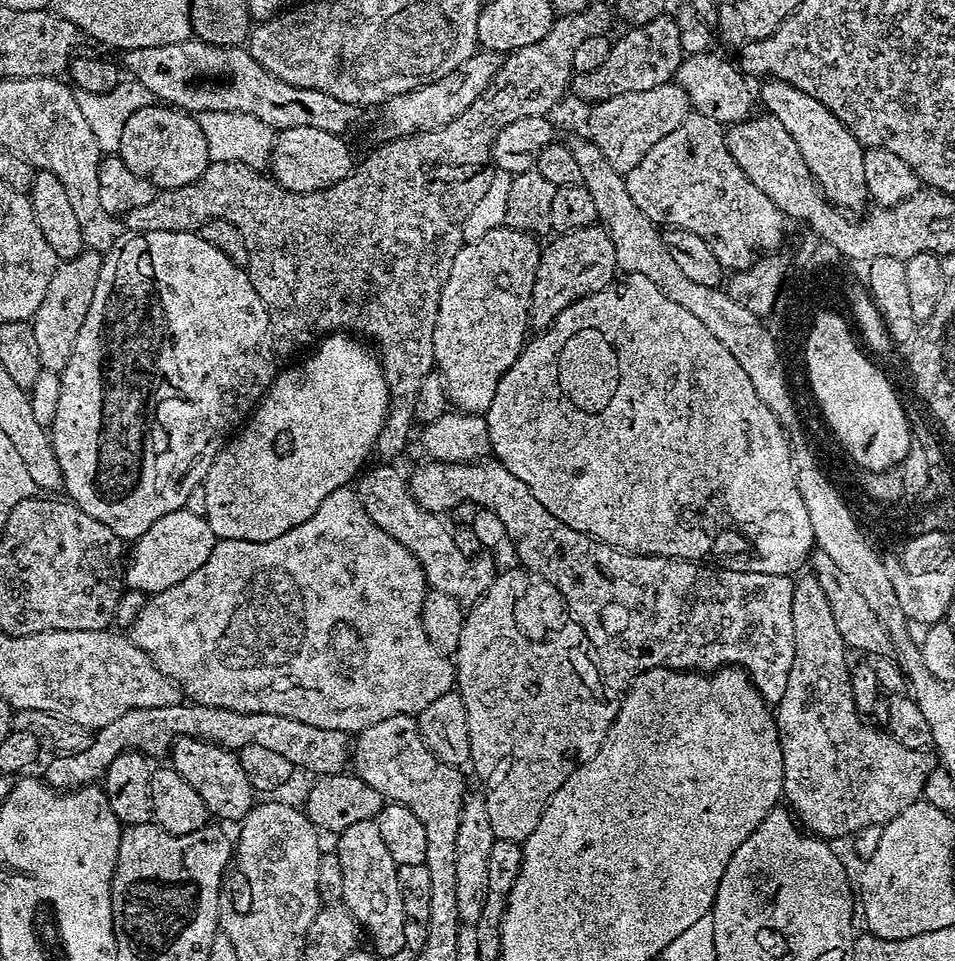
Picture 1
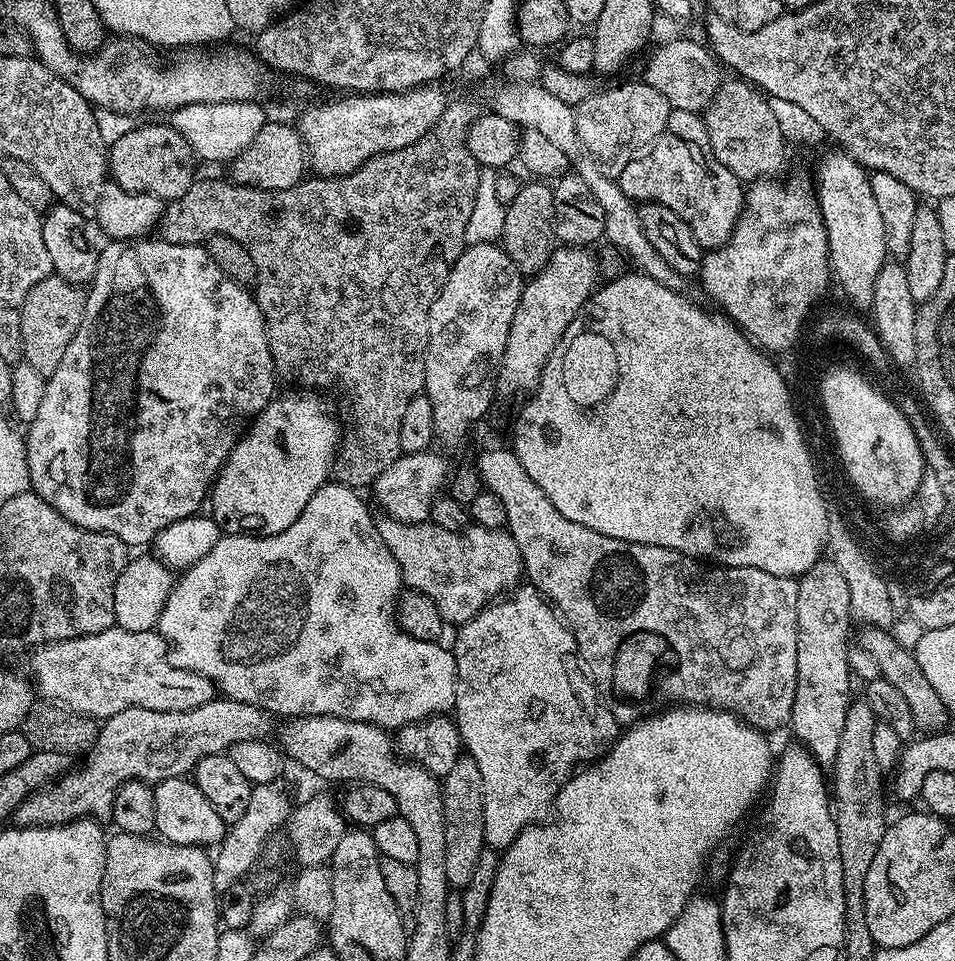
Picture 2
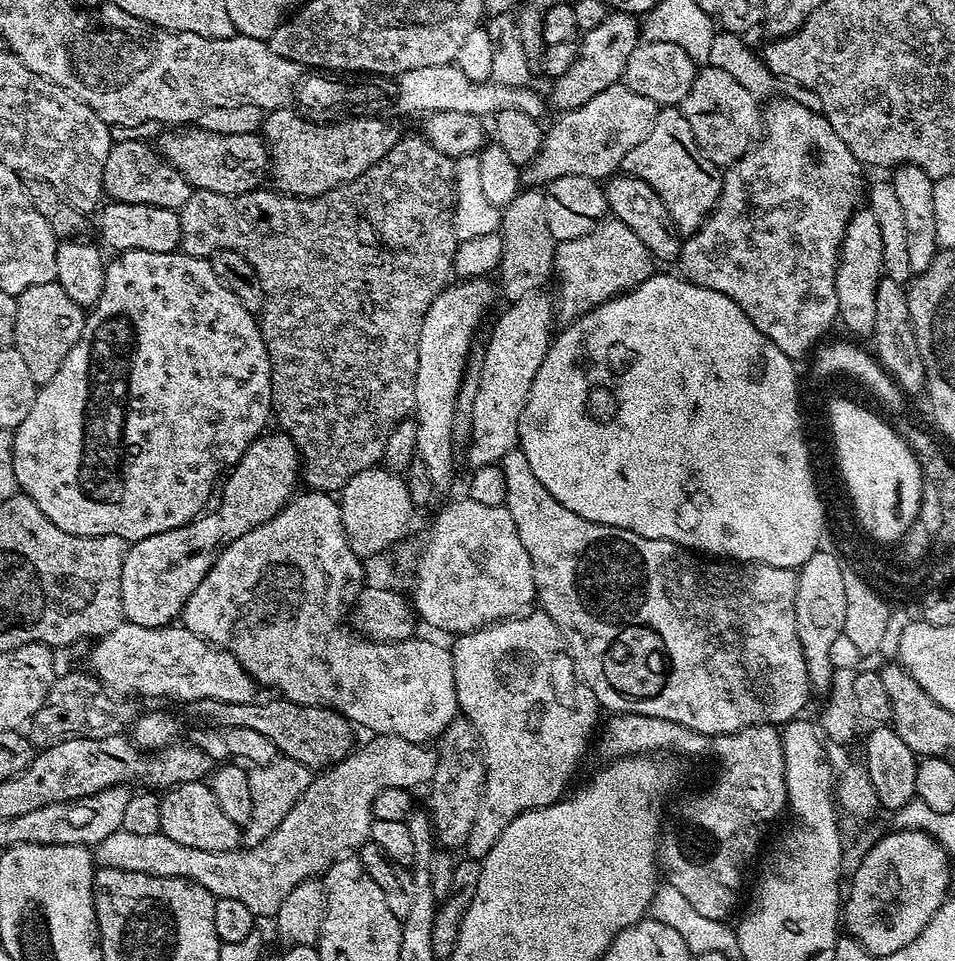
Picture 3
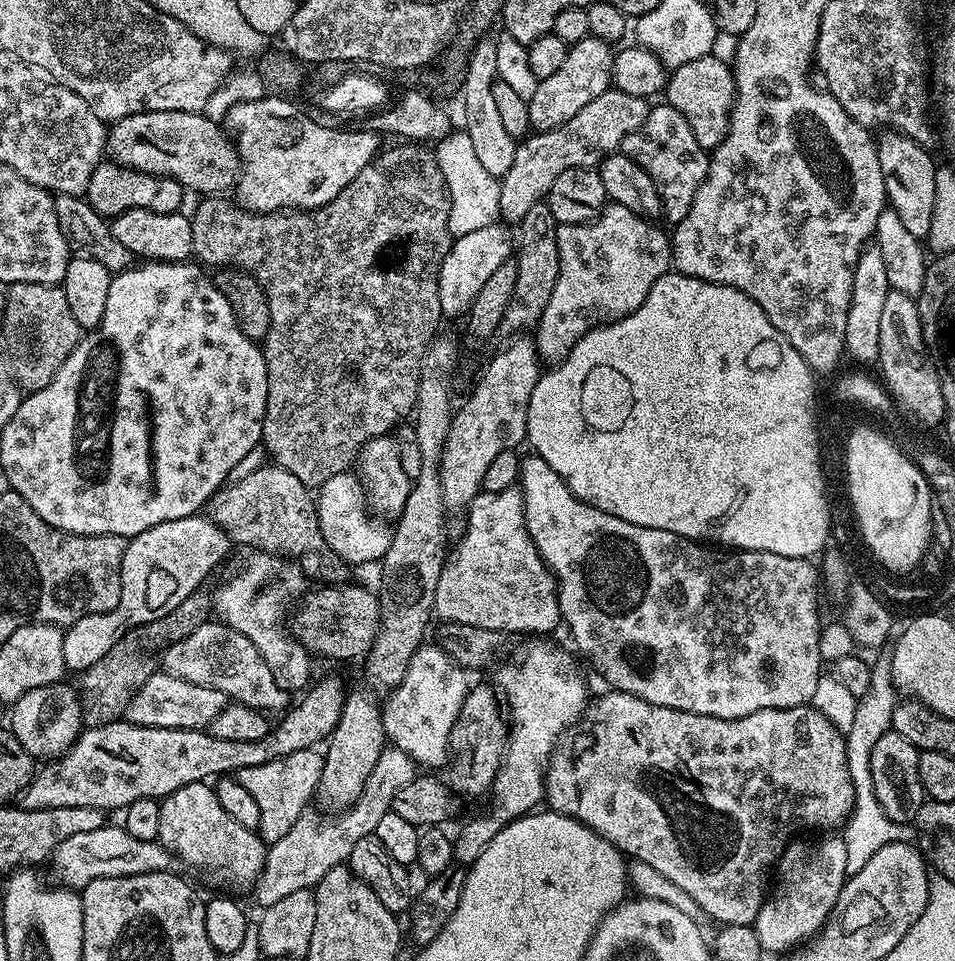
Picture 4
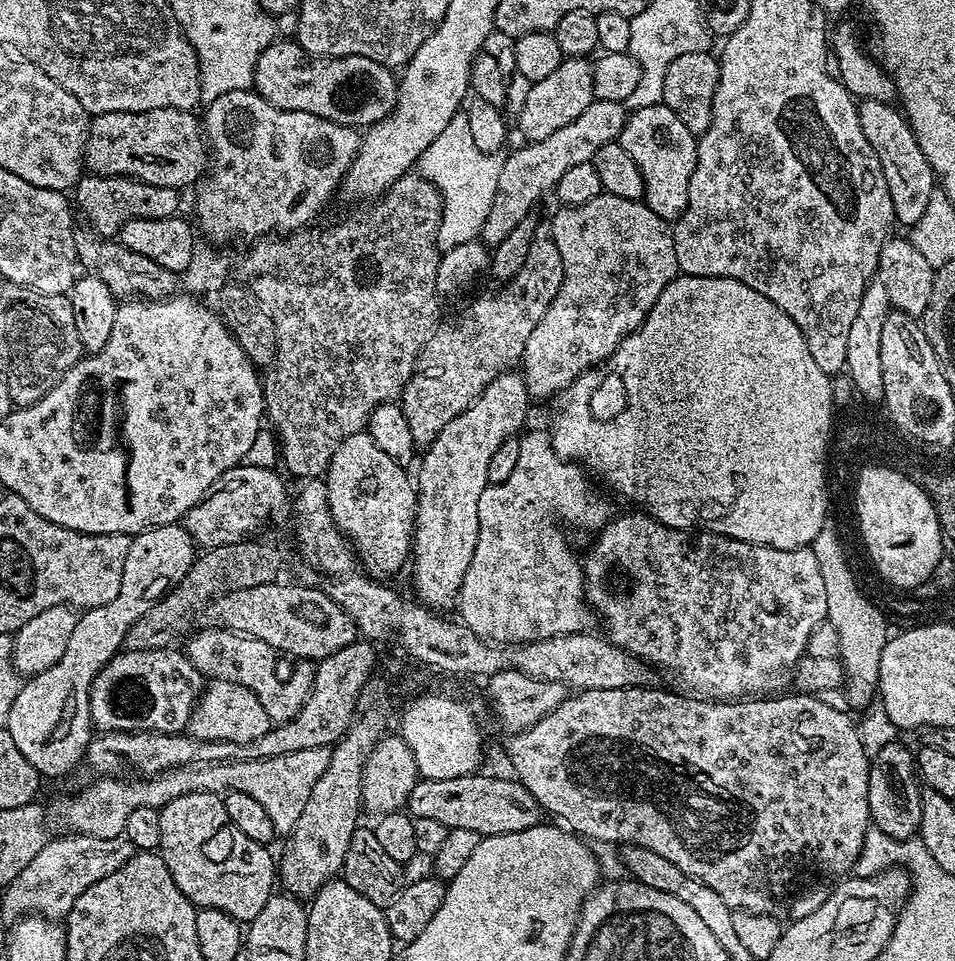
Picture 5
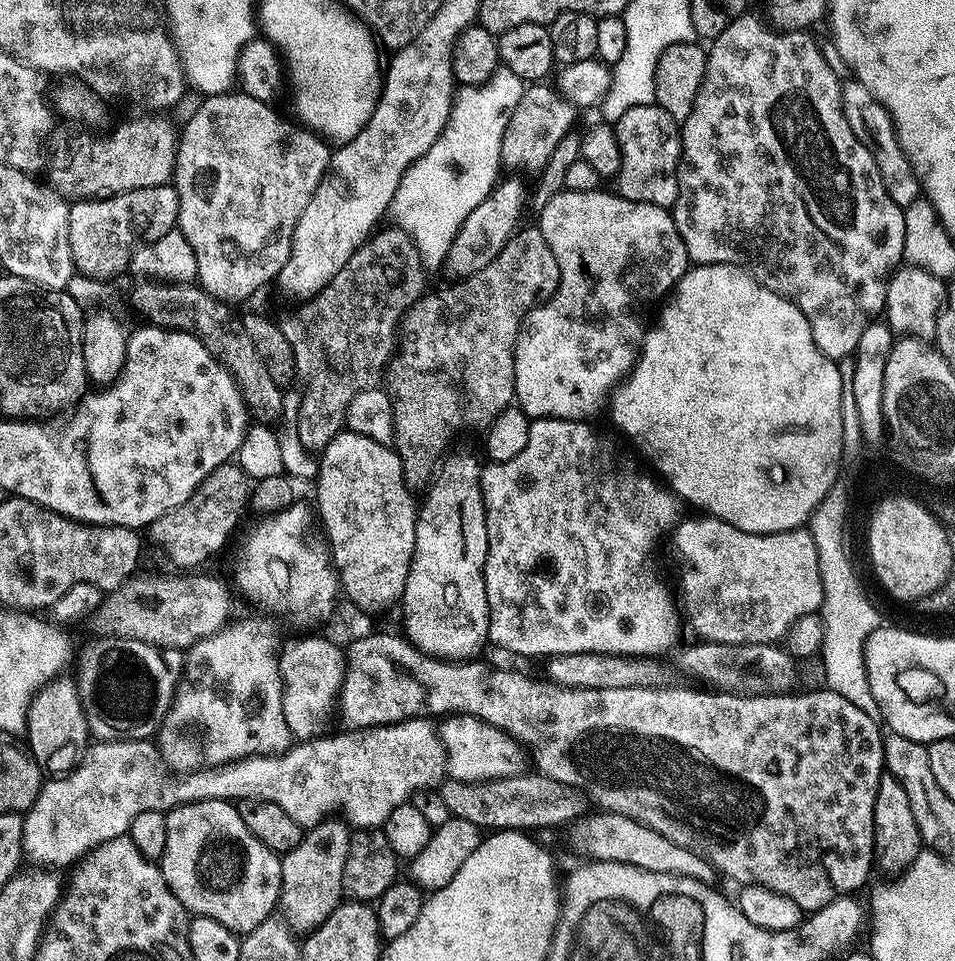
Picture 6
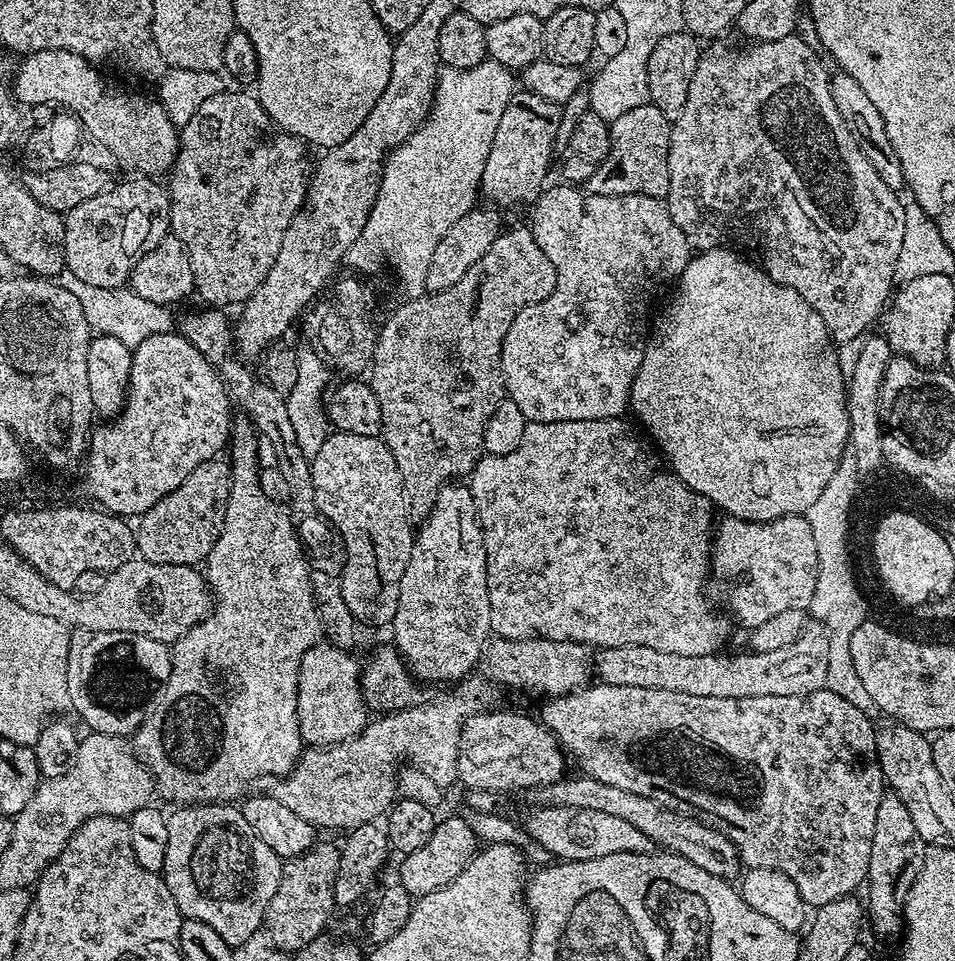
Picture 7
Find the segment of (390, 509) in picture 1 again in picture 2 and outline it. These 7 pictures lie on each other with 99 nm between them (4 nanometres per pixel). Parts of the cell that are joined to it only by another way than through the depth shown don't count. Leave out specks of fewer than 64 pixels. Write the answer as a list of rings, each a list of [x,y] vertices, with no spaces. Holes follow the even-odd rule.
[[[387,514],[381,517],[376,520],[376,529],[386,542],[386,550],[398,562],[403,583],[413,592],[426,594],[438,606],[445,625],[464,624],[521,583],[524,564],[514,538],[506,530],[468,526],[461,532],[451,532],[431,522],[404,524]]]

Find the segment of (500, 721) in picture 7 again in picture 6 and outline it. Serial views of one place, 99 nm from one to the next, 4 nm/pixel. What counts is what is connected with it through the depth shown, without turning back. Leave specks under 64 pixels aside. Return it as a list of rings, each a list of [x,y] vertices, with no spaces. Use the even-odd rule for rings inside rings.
[[[459,714],[449,715],[438,724],[438,739],[444,749],[444,766],[447,775],[454,780],[478,782],[497,780],[503,776],[517,775],[515,741],[500,728],[493,728],[484,720]]]

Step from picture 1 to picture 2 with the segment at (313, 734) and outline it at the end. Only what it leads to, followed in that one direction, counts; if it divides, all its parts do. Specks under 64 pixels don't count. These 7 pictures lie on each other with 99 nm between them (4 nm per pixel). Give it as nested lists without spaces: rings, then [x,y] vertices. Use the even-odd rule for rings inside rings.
[[[227,698],[181,712],[127,708],[99,725],[95,750],[87,753],[88,761],[77,772],[65,772],[51,786],[20,803],[15,823],[22,828],[45,828],[85,818],[111,821],[114,794],[126,781],[144,780],[155,786],[171,776],[184,776],[193,771],[203,756],[227,753],[238,742],[268,740],[272,723],[273,717],[258,706]]]

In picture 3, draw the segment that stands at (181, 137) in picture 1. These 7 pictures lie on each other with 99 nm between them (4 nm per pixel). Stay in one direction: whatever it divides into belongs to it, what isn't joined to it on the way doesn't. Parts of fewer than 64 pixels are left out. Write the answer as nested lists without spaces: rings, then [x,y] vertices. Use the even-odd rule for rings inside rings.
[[[117,139],[110,154],[106,154],[106,170],[102,170],[104,196],[109,201],[134,202],[146,206],[162,206],[179,209],[186,206],[190,194],[194,191],[192,184],[175,166],[165,160],[155,147],[143,144],[140,140]]]

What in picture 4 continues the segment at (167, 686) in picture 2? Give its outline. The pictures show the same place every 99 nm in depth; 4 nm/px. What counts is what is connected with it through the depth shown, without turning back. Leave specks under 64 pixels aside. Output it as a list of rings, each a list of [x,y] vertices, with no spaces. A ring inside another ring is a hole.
[[[207,622],[181,641],[167,645],[162,655],[164,655],[163,671],[184,678],[186,682],[194,682],[198,686],[210,686],[214,690],[222,690],[222,694],[229,701],[245,704],[247,708],[254,708],[257,712],[263,714],[280,712],[276,706],[280,704],[280,692],[276,692],[279,687],[278,682],[274,682],[274,674],[270,674],[270,666],[266,666],[266,658],[258,654],[258,646],[254,646],[250,638],[238,634],[238,630],[230,626],[219,622]]]

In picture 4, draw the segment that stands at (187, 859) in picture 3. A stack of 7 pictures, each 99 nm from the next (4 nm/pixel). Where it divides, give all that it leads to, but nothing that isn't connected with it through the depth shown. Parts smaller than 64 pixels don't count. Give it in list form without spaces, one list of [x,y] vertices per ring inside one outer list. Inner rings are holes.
[[[388,746],[378,758],[374,770],[370,770],[364,792],[350,807],[339,814],[305,810],[298,822],[294,822],[294,826],[290,826],[290,830],[286,830],[286,834],[278,838],[278,842],[267,845],[264,868],[254,885],[259,907],[265,909],[274,906],[274,902],[286,898],[286,894],[294,894],[294,890],[315,889],[316,883],[325,874],[347,861],[350,850],[354,850],[356,843],[375,833],[382,814],[392,811],[394,794],[398,794],[398,790],[402,790],[402,786],[406,786],[406,782],[410,782],[417,775],[416,761],[402,750]],[[105,826],[98,830],[89,830],[86,834],[74,834],[74,838],[66,838],[52,851],[50,865],[52,872],[57,876],[59,883],[63,887],[73,890],[83,890],[94,878],[118,878],[119,876],[133,876],[134,874],[150,874],[151,872],[171,872],[173,871],[174,857],[163,844],[154,840],[143,840],[134,838],[122,826]]]

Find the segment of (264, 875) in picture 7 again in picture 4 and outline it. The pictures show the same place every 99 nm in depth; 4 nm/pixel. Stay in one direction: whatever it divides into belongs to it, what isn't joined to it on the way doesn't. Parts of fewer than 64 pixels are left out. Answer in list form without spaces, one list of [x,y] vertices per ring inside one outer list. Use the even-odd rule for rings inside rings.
[[[211,783],[191,784],[174,790],[160,800],[162,823],[158,826],[159,843],[173,857],[197,868],[204,876],[213,876],[218,883],[234,884],[238,888],[255,885],[264,868],[266,845],[253,829],[234,822],[218,802]]]

